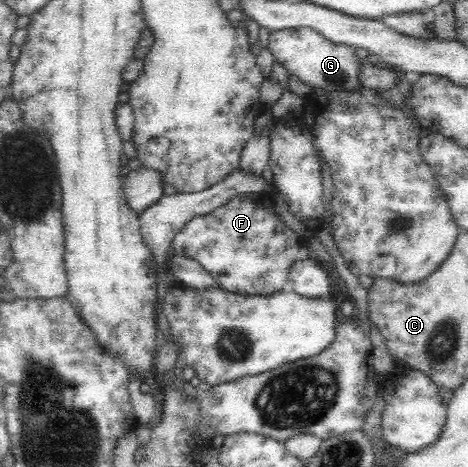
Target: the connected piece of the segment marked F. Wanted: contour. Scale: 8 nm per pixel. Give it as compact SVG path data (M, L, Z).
M269 192L234 196L212 213L192 218L174 238L171 251L198 261L214 277L216 286L228 292L250 296L270 296L274 292L280 292L287 288L290 266L298 260L310 259L310 248L306 246L304 238L282 221L282 217L275 212L273 202Z

